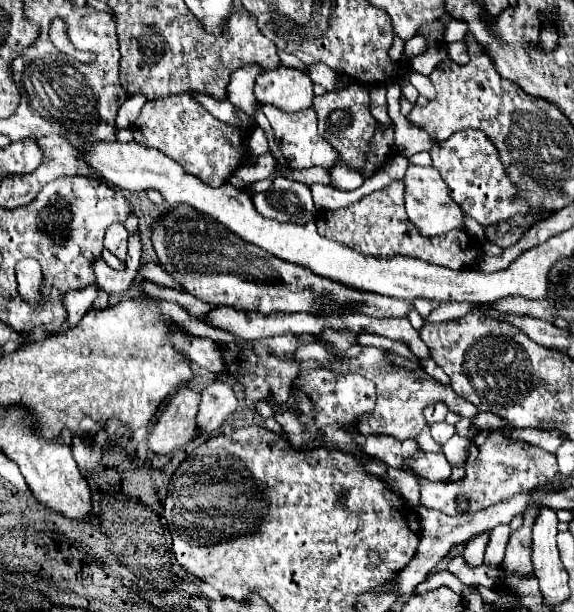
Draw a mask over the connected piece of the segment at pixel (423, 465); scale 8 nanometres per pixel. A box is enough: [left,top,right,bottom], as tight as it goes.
[402,453,452,481]

